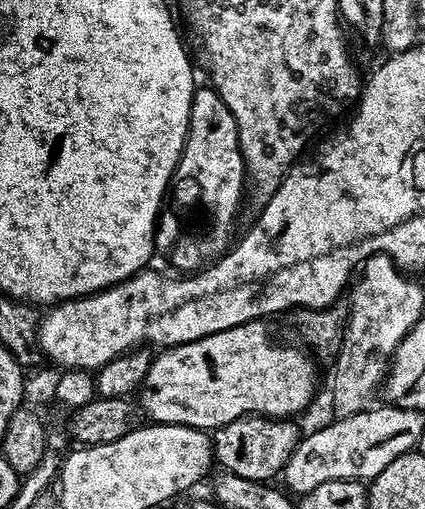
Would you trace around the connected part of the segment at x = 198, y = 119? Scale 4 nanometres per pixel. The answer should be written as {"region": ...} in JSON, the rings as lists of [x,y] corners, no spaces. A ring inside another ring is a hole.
{"region":[[[212,86],[204,87],[198,87],[193,93],[185,149],[173,172],[173,182],[167,193],[167,206],[162,207],[161,214],[157,217],[155,233],[156,251],[160,255],[162,252],[181,274],[192,274],[207,268],[217,257],[229,251],[235,240],[233,231],[237,228],[237,211],[247,192],[245,159],[239,146],[235,118],[231,110],[227,110],[221,95]]]}

